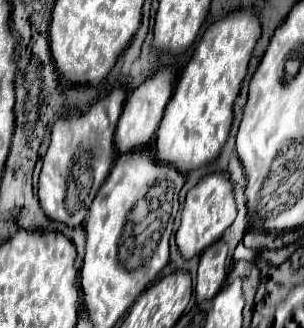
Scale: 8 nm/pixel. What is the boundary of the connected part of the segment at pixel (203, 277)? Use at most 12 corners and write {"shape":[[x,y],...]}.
{"shape":[[226,242],[200,254],[198,302],[214,298],[226,278]]}

